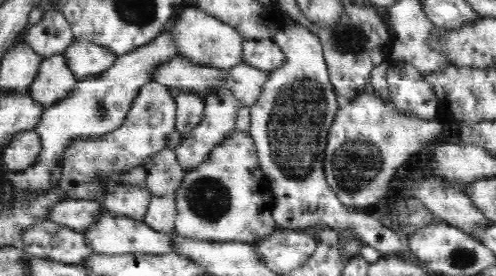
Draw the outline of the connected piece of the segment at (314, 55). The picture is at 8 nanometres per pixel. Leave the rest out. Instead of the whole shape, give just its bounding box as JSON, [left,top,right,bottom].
[248,19,412,258]

